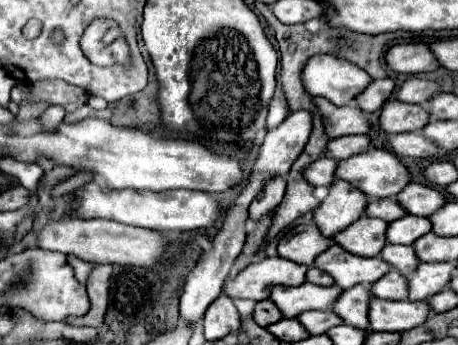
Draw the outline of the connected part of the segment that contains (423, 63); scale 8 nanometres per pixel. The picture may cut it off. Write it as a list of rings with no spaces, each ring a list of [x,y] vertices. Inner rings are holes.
[[[396,44],[388,52],[386,64],[398,74],[420,74],[422,70],[436,70],[440,66],[426,44]]]

